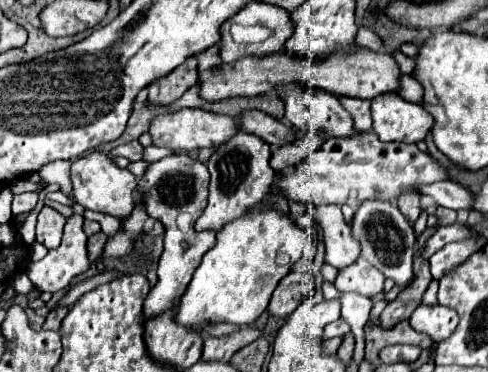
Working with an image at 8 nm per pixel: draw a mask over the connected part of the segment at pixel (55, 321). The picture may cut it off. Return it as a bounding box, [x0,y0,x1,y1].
[42,306,68,330]

